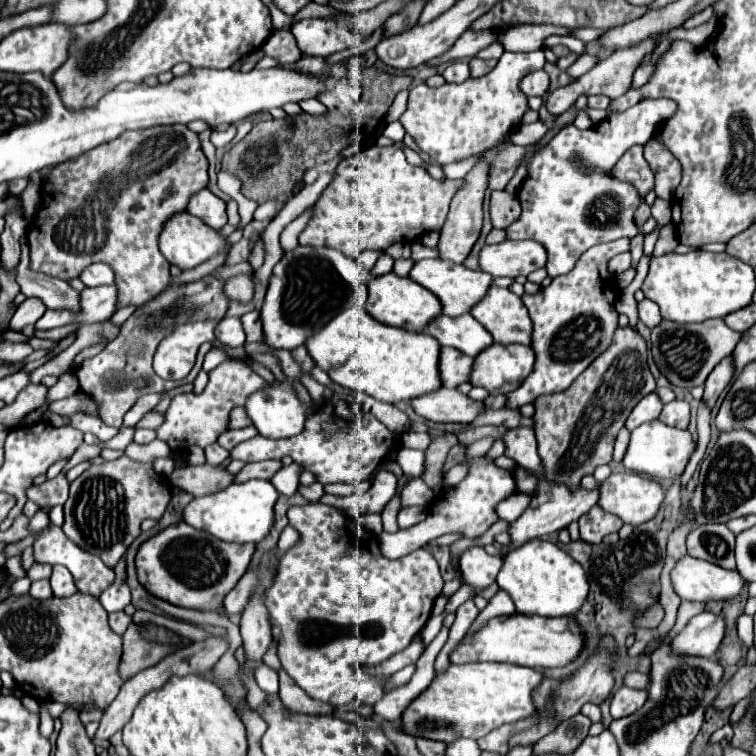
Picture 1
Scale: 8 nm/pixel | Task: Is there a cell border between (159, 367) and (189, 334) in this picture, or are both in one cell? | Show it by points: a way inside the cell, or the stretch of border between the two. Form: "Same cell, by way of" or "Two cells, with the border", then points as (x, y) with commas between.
Same cell, by way of (159, 356)

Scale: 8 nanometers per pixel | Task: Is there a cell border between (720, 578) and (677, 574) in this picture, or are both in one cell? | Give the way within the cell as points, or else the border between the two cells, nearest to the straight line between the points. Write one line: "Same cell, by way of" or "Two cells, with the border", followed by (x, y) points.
Same cell, by way of (698, 577)

